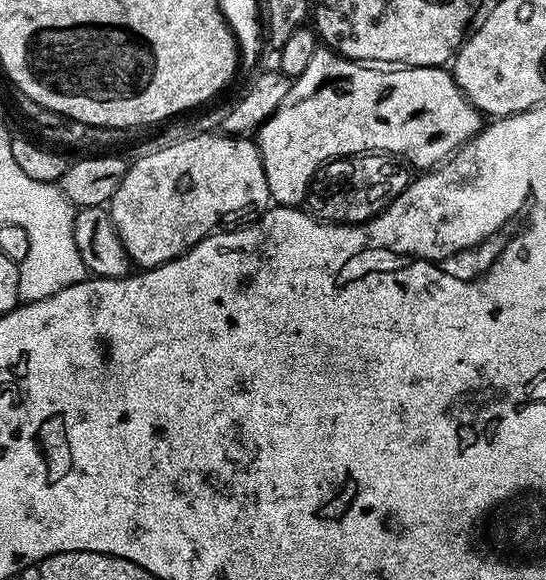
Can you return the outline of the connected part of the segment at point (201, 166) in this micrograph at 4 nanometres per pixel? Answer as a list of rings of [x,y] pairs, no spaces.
[[[217,133],[182,138],[127,165],[124,180],[110,197],[108,209],[112,224],[135,267],[150,270],[153,266],[171,262],[209,234],[215,233],[223,225],[221,222],[232,217],[234,212],[248,206],[266,208],[271,205],[268,176],[264,176],[264,164],[257,141],[246,136]]]

